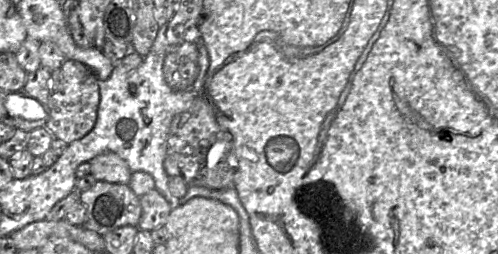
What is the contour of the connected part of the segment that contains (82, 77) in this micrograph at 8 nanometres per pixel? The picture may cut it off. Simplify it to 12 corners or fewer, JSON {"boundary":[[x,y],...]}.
{"boundary":[[66,59],[43,105],[44,127],[69,144],[95,125],[99,80]]}

